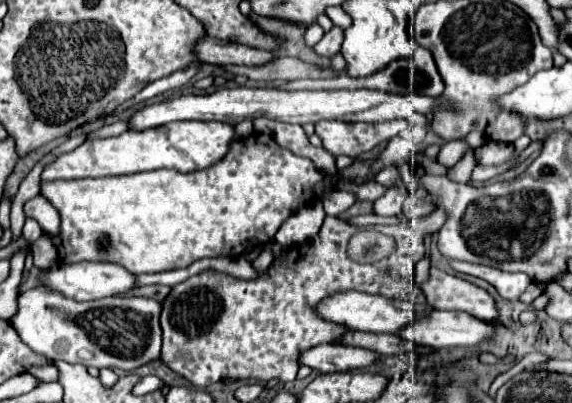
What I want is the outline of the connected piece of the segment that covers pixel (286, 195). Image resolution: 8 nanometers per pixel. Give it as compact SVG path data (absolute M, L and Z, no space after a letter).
M253 133L235 141L221 163L195 173L157 169L121 177L58 180L41 183L41 195L61 213L61 235L57 245L61 259L67 257L65 263L109 261L139 275L187 267L203 257L241 257L249 245L273 241L281 223L305 205L305 193L313 191L323 177L325 175L311 159L291 153L265 133Z

